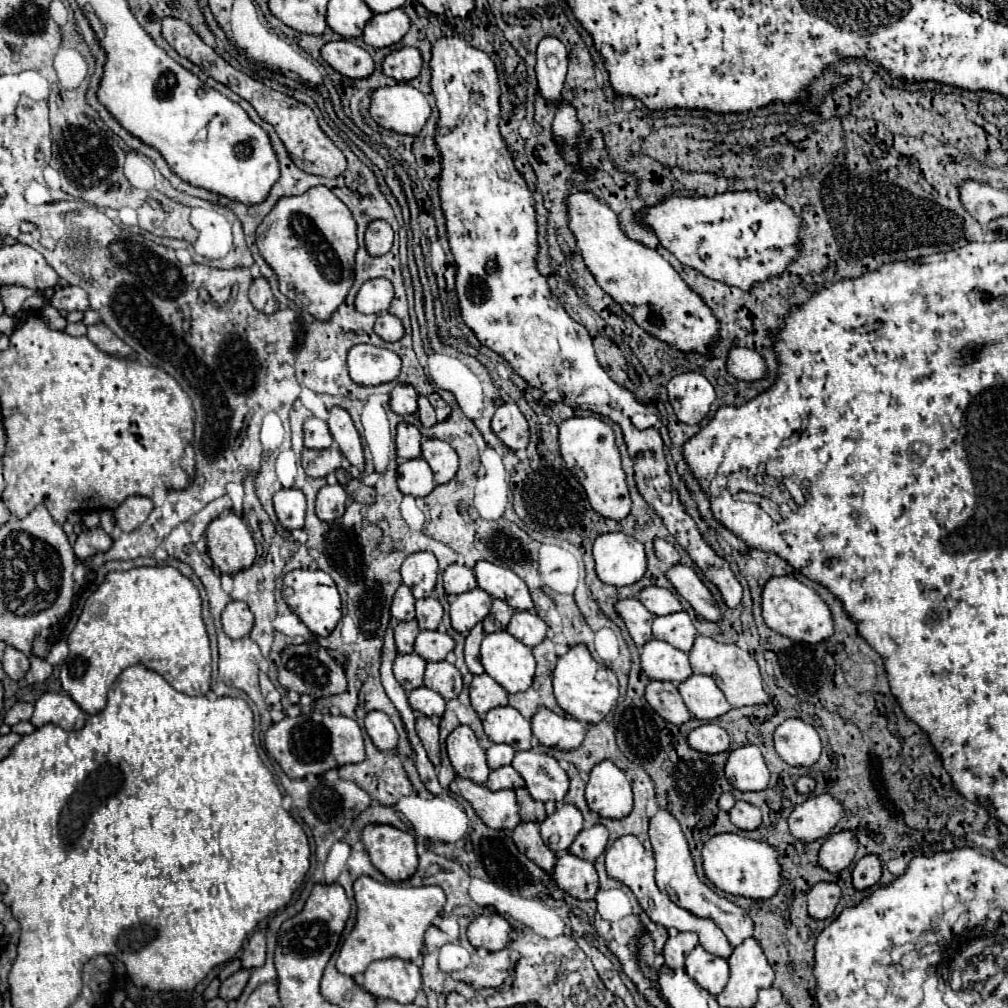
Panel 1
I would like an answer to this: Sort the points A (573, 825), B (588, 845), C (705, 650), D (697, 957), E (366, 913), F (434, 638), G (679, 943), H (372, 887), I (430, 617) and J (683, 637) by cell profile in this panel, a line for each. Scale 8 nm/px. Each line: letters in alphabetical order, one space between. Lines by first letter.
A
B
C
D
E H
F
G
I
J

